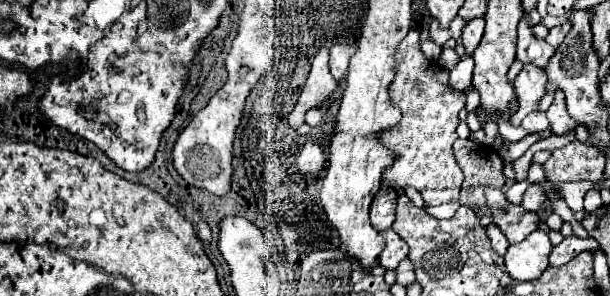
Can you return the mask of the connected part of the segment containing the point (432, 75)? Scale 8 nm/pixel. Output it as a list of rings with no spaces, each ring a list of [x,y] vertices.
[[[412,28],[396,48],[390,102],[400,108],[402,120],[382,134],[378,132],[376,138],[394,154],[394,164],[382,174],[382,188],[412,186],[422,194],[426,206],[438,206],[444,202],[458,202],[464,178],[452,154],[452,144],[458,138],[456,126],[460,122],[458,114],[464,108],[464,96],[448,90],[448,72],[420,52],[418,38],[420,32]]]

